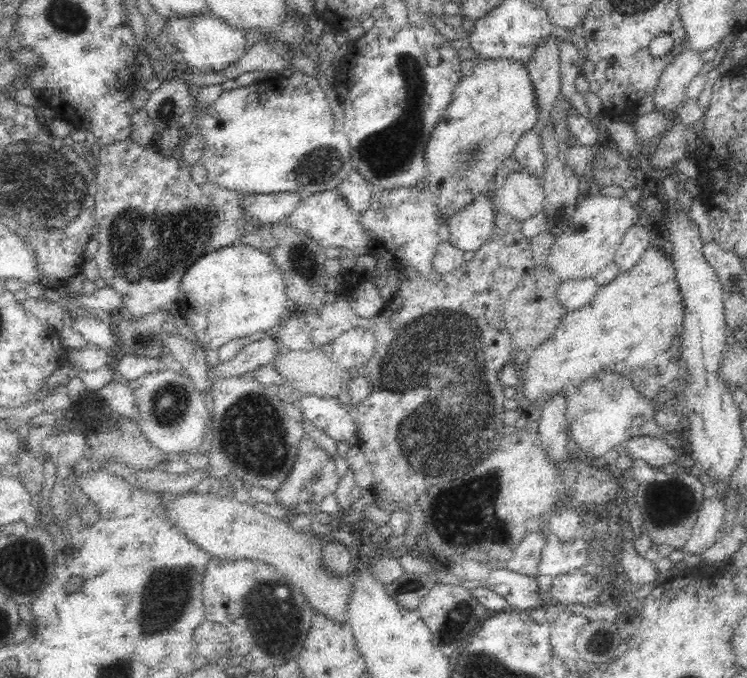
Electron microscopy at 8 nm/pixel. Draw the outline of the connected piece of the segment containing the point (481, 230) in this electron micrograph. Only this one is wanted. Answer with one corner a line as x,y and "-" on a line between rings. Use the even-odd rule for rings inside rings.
482,194
446,221
449,224
449,243
464,252
476,252
491,237
495,212
493,198

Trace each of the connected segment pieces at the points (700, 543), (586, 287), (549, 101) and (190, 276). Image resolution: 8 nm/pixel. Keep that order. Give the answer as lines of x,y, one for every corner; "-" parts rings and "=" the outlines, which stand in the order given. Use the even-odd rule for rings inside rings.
711,492
706,493
690,540
683,546
682,550
686,554
698,555
702,555
707,551
717,541
716,532
718,532
718,526
722,522
724,512
726,512
724,502
716,496
712,496
-
706,496
708,496
708,500
706,500
=
595,277
562,281
557,291
557,298
568,311
578,310
590,304
598,292
=
549,37
543,41
532,57
528,58
527,70
534,86
535,107
538,109
537,130
550,122
550,112
559,98
561,89
561,62
559,59
561,41
563,38
=
240,242
213,250
204,258
197,258
181,278
180,298
176,305
197,340
206,348
217,350
230,340
250,337
279,325
289,314
286,310
286,294
284,275
269,253

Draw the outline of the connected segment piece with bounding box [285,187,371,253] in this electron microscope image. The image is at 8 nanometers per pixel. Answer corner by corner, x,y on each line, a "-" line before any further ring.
336,187
304,195
299,206
285,222
294,227
294,231
302,232
306,237
316,241
322,248
339,248
345,253
357,253
370,247
371,241
358,222
357,215
350,211
346,199
338,193

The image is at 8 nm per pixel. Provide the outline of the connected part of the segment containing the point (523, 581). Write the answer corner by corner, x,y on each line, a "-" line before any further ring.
492,570
486,578
485,587
503,596
510,608
516,611
543,608
534,576
510,570

